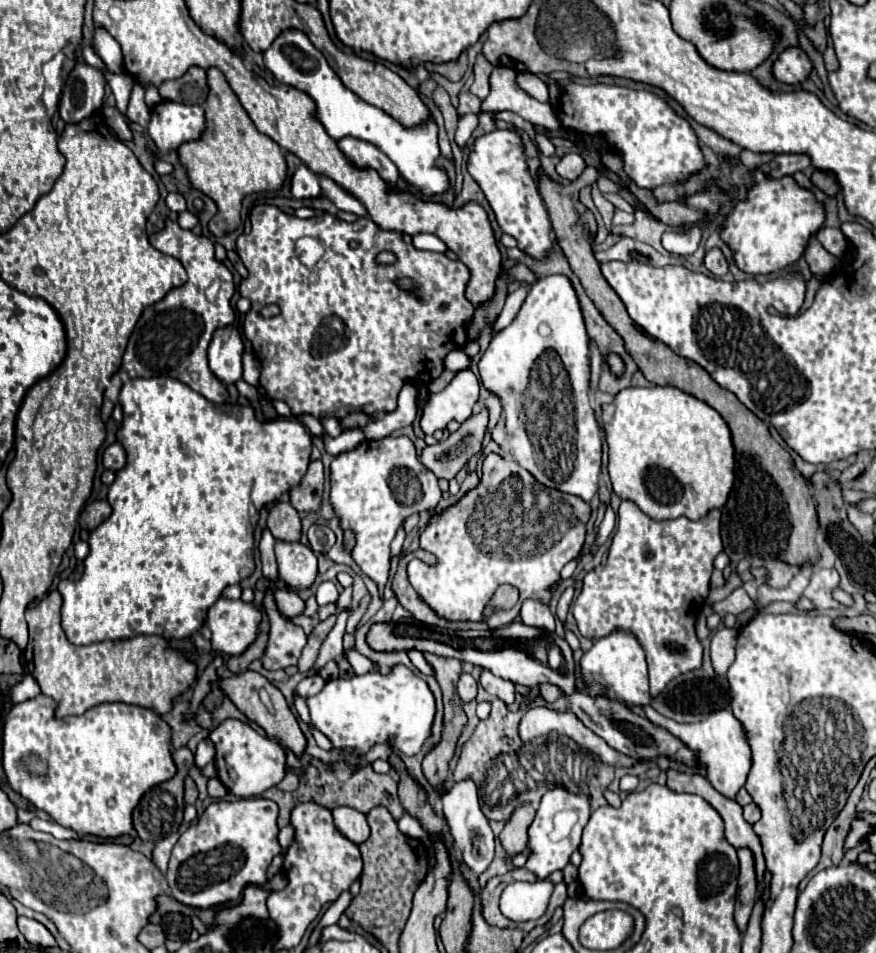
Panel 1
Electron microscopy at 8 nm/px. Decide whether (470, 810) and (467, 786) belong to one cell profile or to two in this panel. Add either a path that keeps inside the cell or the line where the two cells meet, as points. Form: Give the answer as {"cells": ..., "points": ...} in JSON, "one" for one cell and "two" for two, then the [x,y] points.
{"cells":"one","points":[[471,798]]}

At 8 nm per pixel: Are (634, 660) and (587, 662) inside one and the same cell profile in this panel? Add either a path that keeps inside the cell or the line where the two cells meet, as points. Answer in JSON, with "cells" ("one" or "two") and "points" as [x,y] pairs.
{"cells":"one","points":[[607,664]]}

